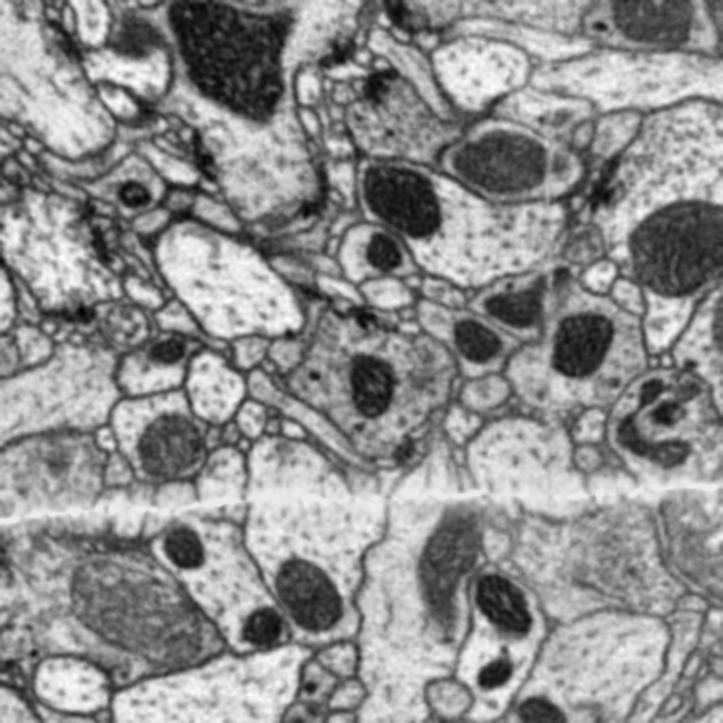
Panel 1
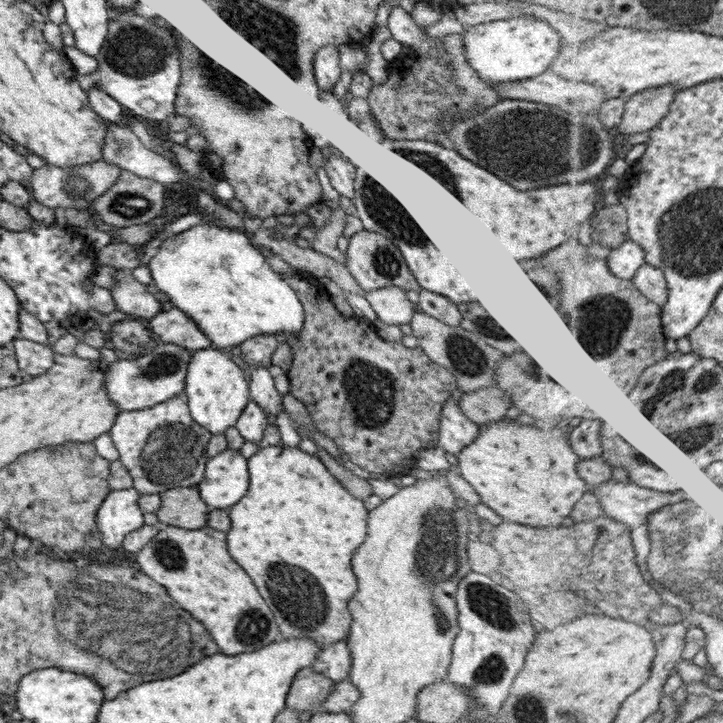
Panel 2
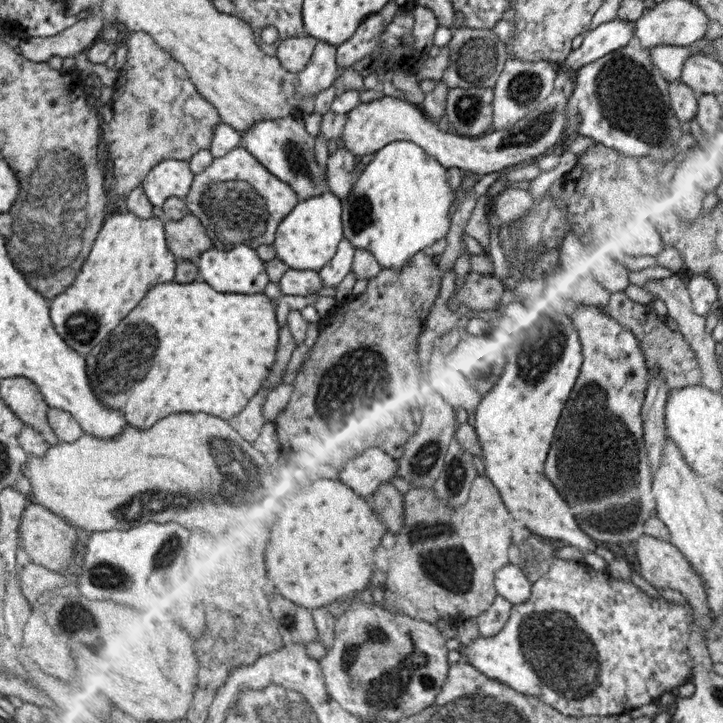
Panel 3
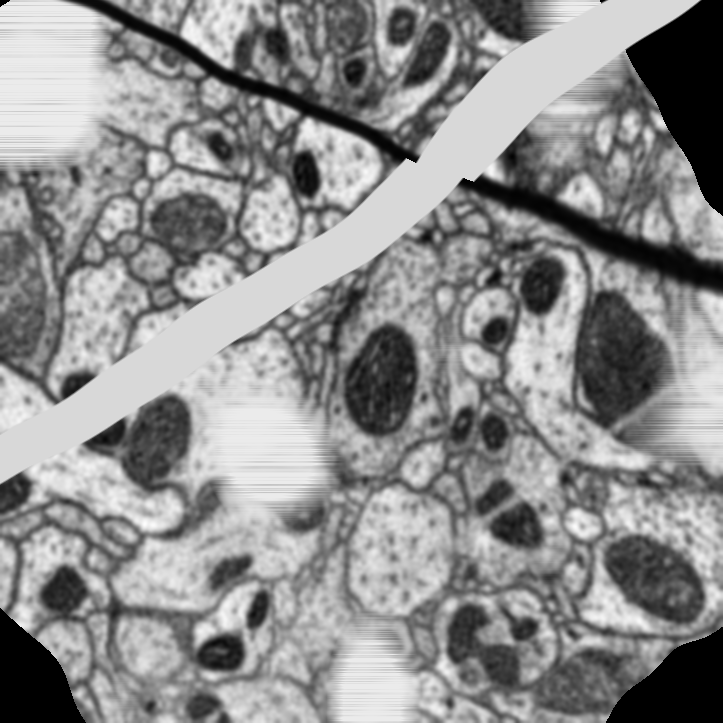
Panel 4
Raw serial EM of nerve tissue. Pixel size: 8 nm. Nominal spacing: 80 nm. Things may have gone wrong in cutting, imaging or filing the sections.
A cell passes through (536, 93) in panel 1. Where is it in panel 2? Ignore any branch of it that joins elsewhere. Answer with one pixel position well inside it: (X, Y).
(580, 97)

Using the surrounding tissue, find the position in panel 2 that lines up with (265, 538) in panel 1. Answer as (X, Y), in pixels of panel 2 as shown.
(249, 546)

